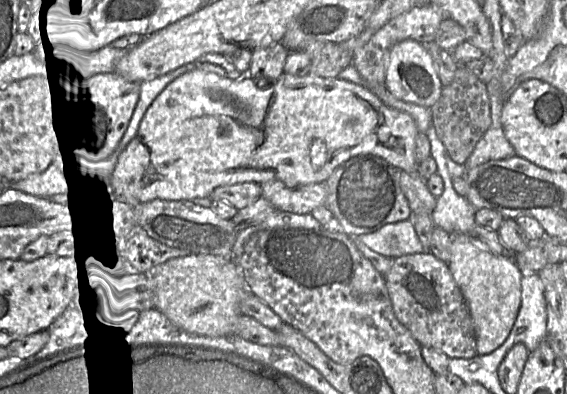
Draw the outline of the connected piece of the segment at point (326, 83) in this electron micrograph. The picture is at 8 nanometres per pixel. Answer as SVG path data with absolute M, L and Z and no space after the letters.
M198 68L188 71L171 81L148 107L135 137L125 148L113 175L113 194L109 196L132 198L139 203L154 199L193 201L197 198L210 198L213 190L218 186L244 182L254 182L261 185L265 182L278 180L288 187L321 183L325 182L339 165L354 156L362 154L378 156L400 170L418 175L419 163L415 157L415 139L419 131L415 121L408 113L386 106L367 89L337 77L324 78L312 74L295 76L282 73L277 81L272 81L263 87L258 85L259 82L265 81L268 80L258 78L258 81L254 81L247 75L241 79L232 80Z

